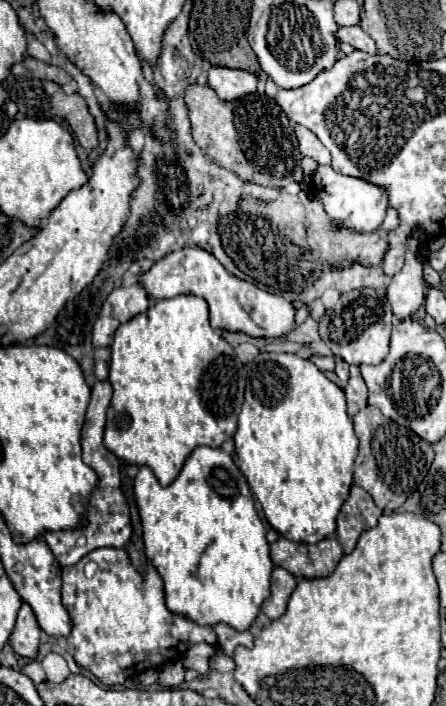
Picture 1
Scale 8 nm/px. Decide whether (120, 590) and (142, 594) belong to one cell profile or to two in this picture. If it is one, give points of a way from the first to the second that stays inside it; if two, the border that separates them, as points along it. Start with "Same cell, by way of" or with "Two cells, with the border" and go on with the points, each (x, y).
Same cell, by way of (130, 595)

